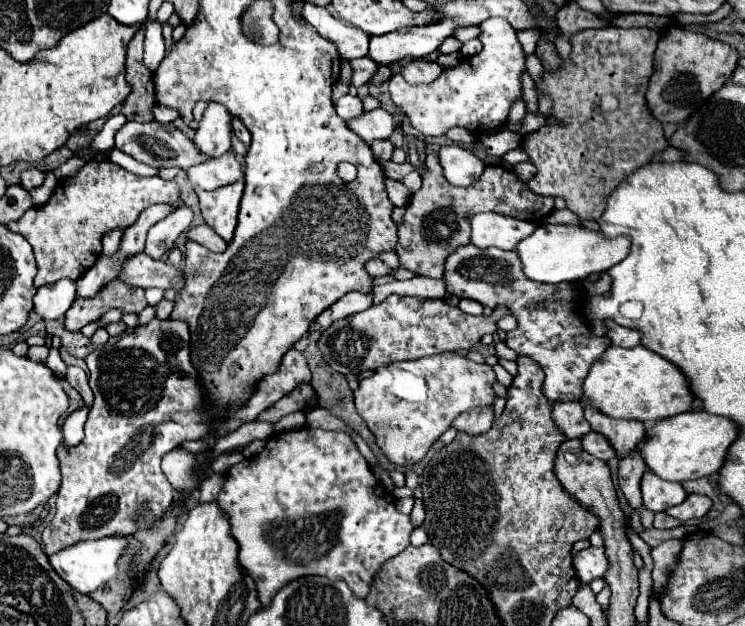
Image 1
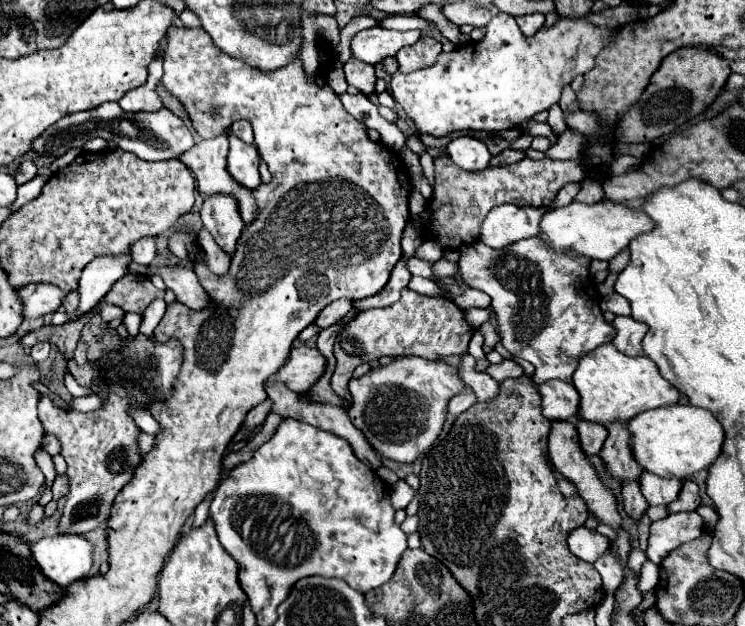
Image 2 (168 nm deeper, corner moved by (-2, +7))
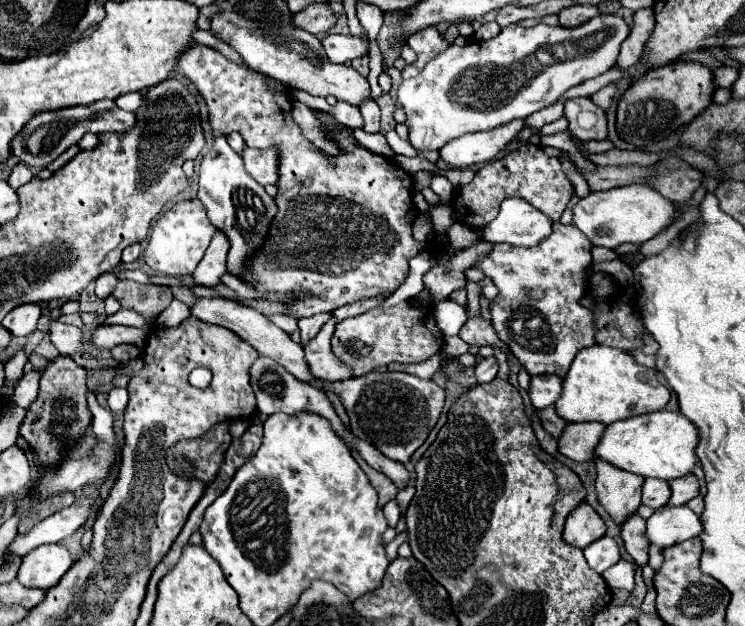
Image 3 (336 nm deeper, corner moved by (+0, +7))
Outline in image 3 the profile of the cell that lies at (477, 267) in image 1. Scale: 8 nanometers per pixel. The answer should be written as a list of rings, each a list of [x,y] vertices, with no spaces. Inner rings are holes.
[[[553,224],[553,234],[543,240],[543,244],[533,248],[513,248],[509,244],[493,244],[491,252],[485,254],[475,268],[479,268],[487,278],[493,280],[493,284],[499,288],[499,294],[495,300],[491,300],[491,324],[497,330],[497,336],[509,344],[509,350],[513,356],[523,364],[523,368],[531,376],[539,374],[555,374],[559,378],[565,378],[573,358],[577,352],[585,346],[595,344],[597,324],[591,308],[585,308],[581,304],[581,298],[587,292],[587,280],[589,280],[589,264],[591,258],[591,244],[585,234],[577,232],[571,224]]]

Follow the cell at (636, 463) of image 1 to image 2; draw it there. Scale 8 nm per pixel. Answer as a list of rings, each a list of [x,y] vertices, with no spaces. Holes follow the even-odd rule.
[[[627,482],[623,484],[623,510],[629,518],[633,518],[635,522],[641,520],[641,516],[647,510],[647,500],[643,498],[639,484],[637,482]]]

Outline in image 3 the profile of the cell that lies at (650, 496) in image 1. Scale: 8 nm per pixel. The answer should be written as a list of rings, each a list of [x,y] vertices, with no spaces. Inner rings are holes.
[[[645,478],[645,484],[643,484],[643,504],[657,510],[661,506],[667,504],[671,496],[671,488],[665,480],[659,480],[659,478]]]

